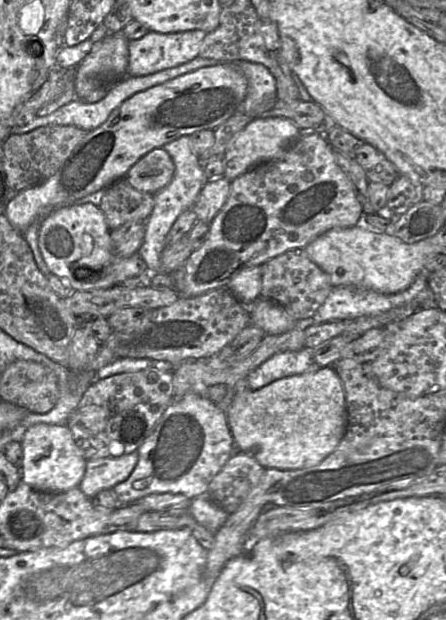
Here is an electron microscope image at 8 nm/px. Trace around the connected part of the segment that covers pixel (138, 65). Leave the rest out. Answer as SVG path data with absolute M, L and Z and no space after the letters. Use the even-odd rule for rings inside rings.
M202 30L149 32L128 43L128 76L144 76L187 63L198 57L206 36Z

